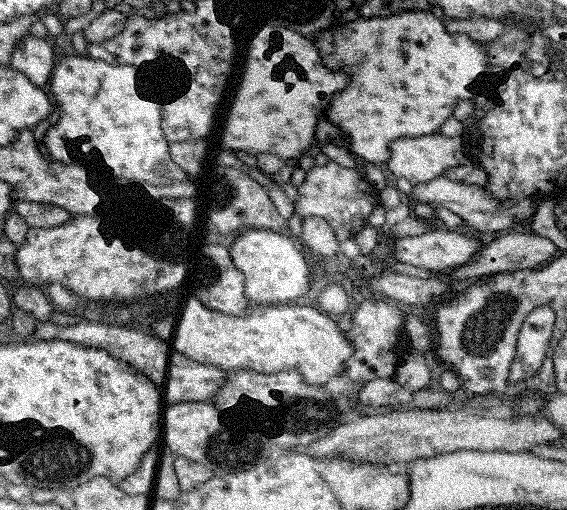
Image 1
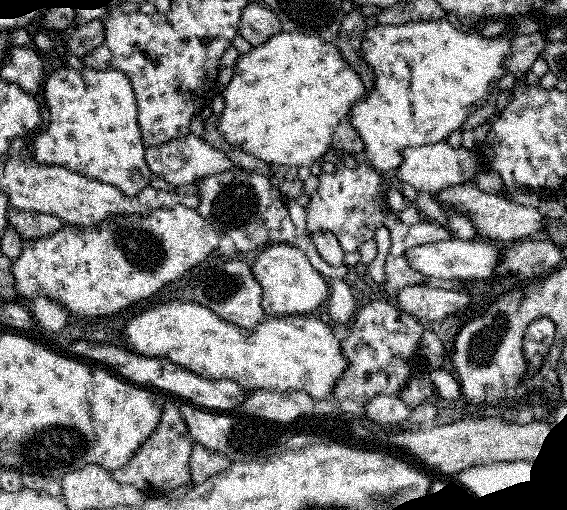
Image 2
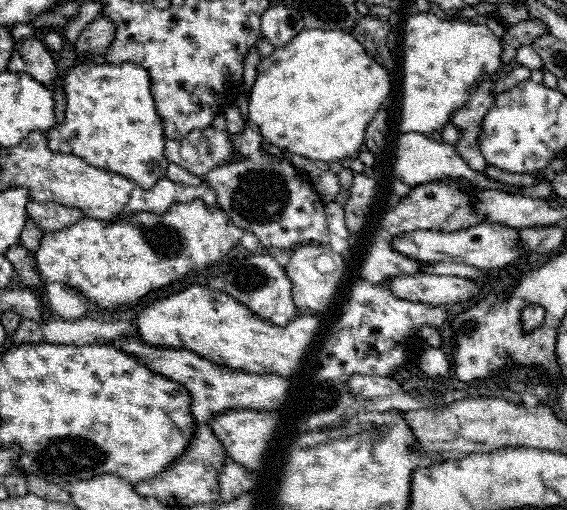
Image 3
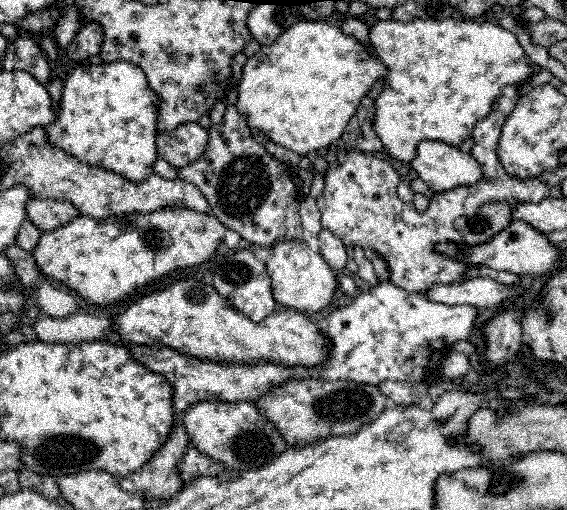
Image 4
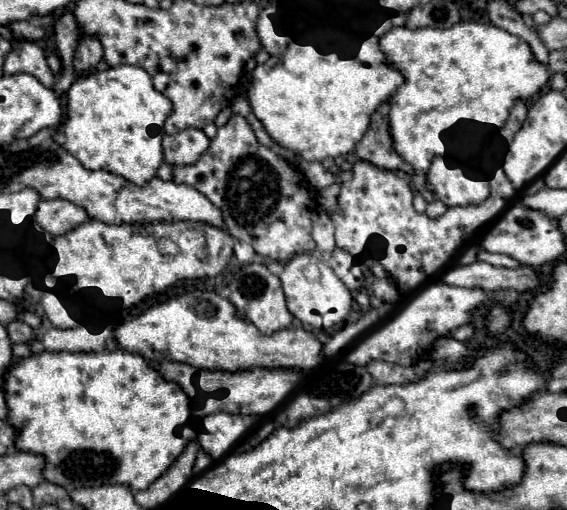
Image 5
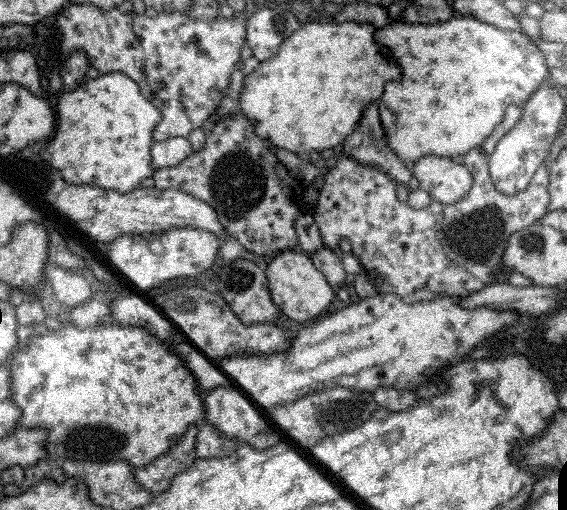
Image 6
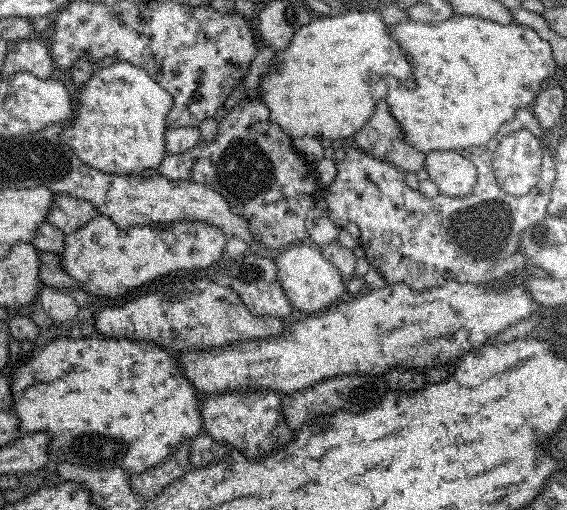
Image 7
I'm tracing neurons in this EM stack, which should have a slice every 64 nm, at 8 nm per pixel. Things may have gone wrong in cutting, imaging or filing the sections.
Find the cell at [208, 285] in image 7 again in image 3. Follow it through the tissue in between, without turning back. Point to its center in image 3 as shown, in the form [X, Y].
[210, 323]

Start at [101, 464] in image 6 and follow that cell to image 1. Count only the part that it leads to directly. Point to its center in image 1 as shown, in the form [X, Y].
[99, 498]

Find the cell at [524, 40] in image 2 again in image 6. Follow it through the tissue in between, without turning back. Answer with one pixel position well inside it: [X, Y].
[560, 25]

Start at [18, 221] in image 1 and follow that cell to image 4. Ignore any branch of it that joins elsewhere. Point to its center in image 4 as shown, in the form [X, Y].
[29, 237]

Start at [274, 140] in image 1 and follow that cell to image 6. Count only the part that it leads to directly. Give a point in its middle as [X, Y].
[311, 97]

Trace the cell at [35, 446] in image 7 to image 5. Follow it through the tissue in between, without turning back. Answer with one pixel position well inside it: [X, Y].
[20, 468]

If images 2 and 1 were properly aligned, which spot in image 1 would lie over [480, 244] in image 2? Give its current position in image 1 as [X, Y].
[478, 234]

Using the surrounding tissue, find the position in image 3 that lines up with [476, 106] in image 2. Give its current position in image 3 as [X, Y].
[459, 97]

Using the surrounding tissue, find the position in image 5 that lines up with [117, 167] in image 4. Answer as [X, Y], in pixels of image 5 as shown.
[120, 171]

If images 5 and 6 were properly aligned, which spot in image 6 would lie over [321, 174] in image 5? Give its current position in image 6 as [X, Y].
[303, 171]

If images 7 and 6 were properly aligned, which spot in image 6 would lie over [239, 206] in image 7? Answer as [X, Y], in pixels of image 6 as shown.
[233, 213]

